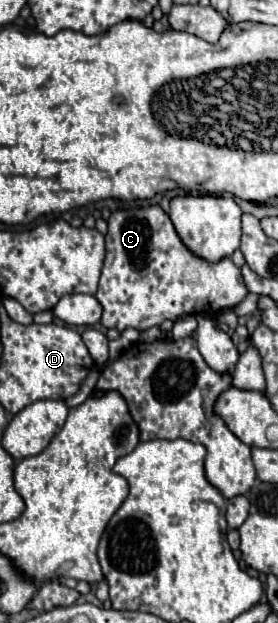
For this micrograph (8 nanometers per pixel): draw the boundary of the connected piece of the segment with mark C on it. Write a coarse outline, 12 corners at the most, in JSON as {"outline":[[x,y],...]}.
{"outline":[[160,205],[108,219],[102,325],[146,331],[246,297]]}

